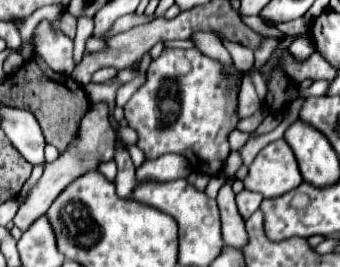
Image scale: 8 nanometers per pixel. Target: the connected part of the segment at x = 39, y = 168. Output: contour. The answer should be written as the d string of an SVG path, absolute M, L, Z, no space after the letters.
M35 165L33 167L30 178L27 180L25 185L22 187L22 190L20 192L21 197L20 197L20 194L19 194L19 196L17 198L17 200L20 203L21 203L21 200L22 201L24 200L29 189L38 182L39 178L42 176L42 174L43 174L43 166L42 165Z

